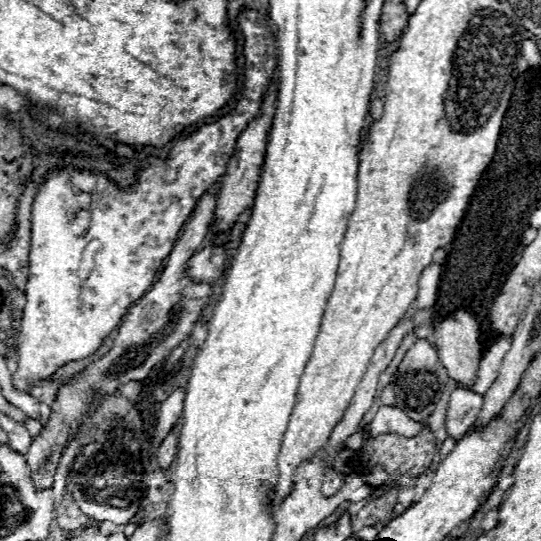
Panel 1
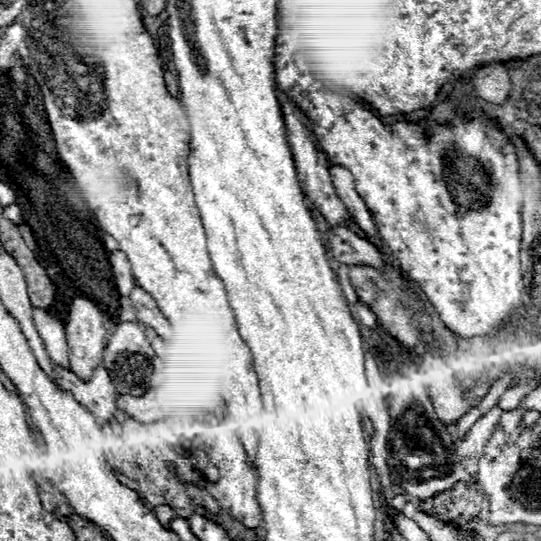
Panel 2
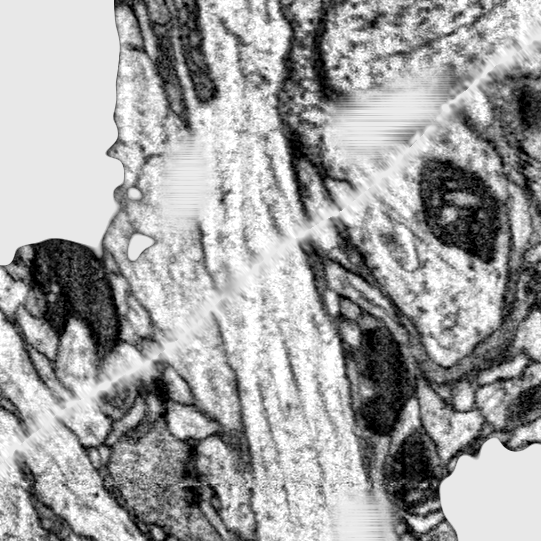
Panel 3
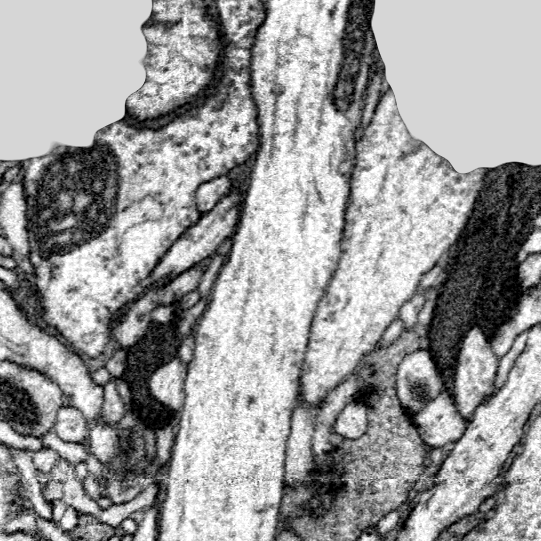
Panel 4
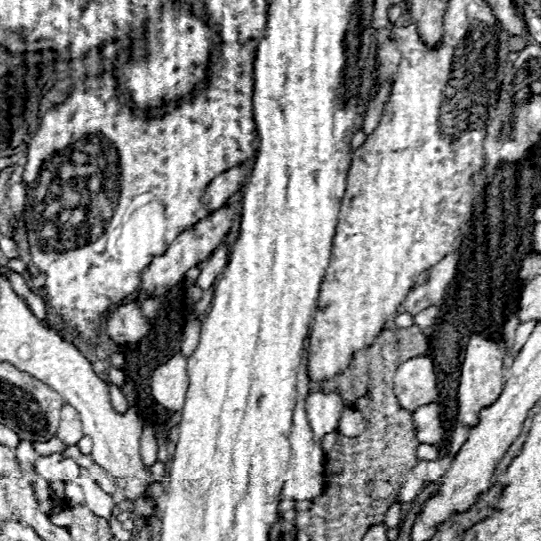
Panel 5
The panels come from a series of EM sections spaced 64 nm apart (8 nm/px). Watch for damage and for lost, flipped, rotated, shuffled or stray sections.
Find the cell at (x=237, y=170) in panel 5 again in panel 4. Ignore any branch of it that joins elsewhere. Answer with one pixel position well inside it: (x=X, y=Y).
(x=209, y=195)

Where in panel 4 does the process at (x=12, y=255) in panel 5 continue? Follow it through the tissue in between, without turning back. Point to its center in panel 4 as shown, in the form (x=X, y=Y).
(x=2, y=247)

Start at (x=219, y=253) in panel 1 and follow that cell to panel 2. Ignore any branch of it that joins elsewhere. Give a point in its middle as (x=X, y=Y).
(x=347, y=248)

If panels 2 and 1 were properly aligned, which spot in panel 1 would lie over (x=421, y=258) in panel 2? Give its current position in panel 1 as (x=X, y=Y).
(x=127, y=283)

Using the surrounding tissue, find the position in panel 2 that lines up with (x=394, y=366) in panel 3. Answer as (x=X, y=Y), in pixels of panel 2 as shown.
(x=409, y=337)

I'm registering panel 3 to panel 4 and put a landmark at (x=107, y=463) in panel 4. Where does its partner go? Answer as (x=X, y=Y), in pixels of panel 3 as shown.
(x=427, y=468)

